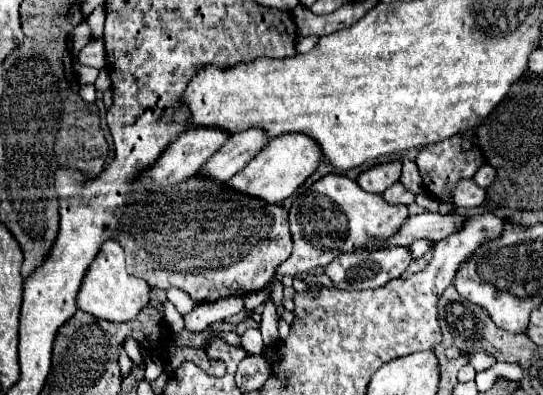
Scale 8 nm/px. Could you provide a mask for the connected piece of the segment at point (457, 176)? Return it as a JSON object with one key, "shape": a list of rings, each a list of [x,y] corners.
{"shape":[[[454,135],[454,137],[440,141],[440,143],[426,145],[424,149],[420,149],[420,153],[416,157],[416,165],[418,165],[420,175],[424,179],[424,189],[426,189],[426,193],[434,195],[436,199],[452,199],[454,185],[464,177],[474,177],[474,173],[484,165],[484,157],[478,147],[464,153],[460,149],[460,143],[462,143],[460,135]]]}

